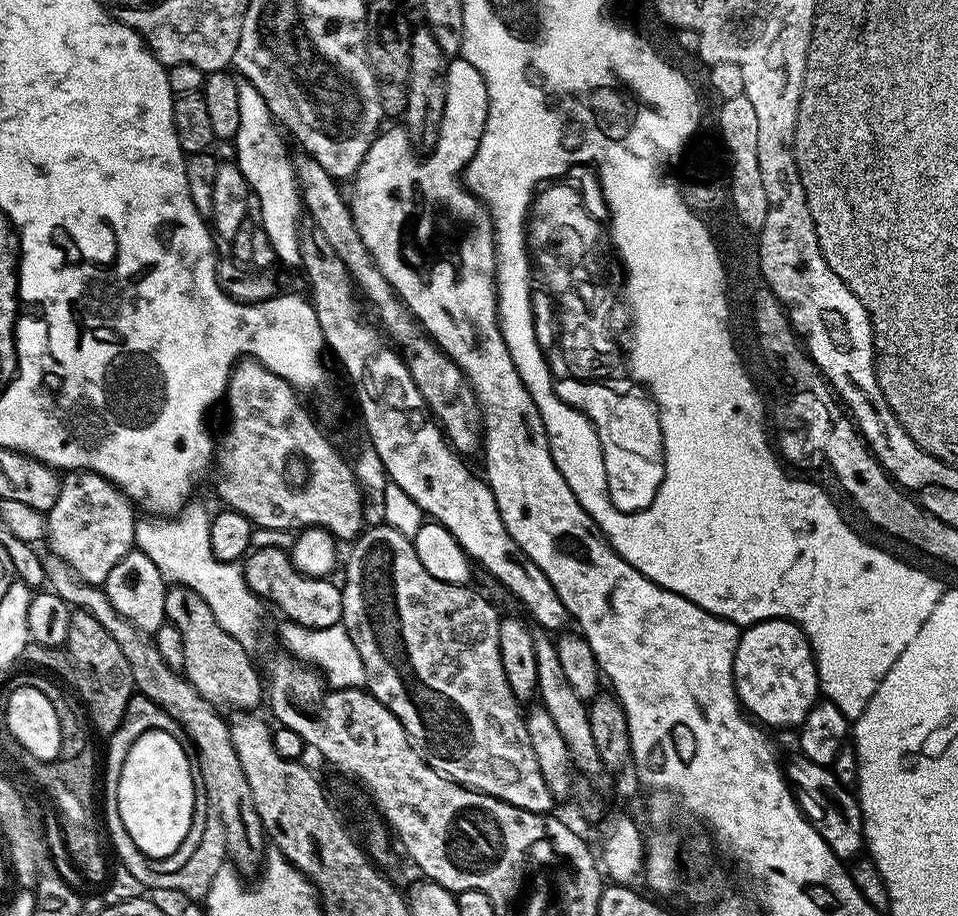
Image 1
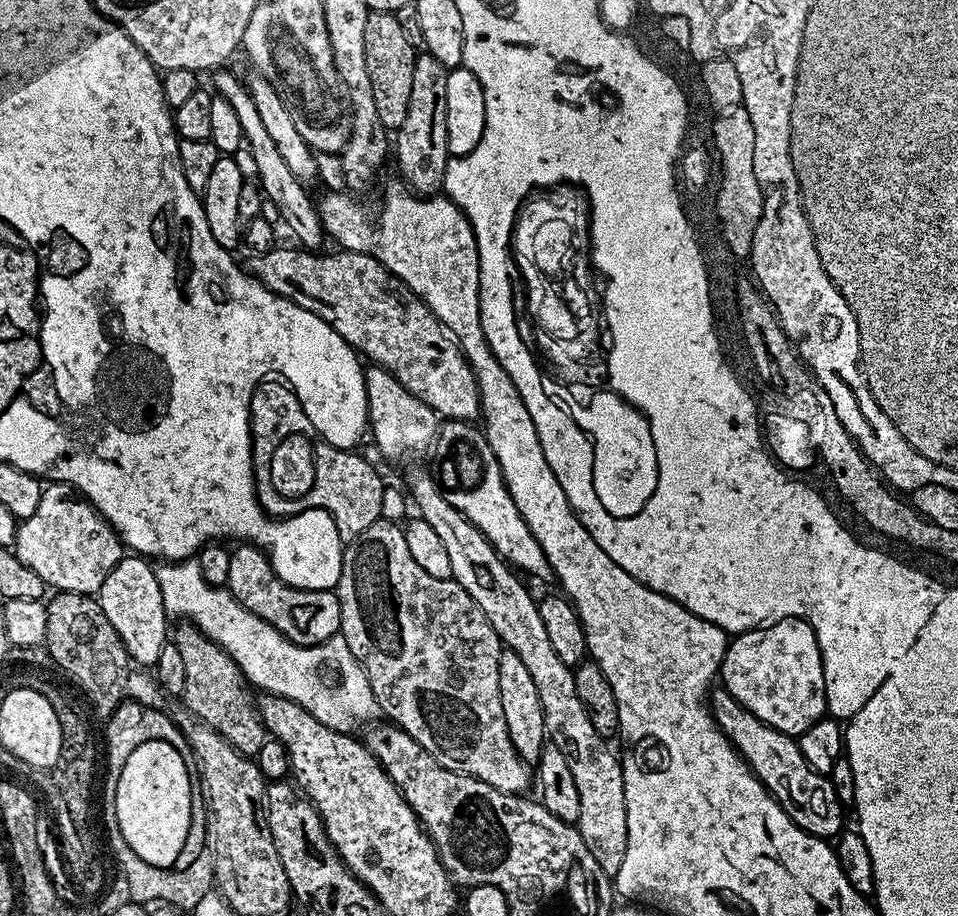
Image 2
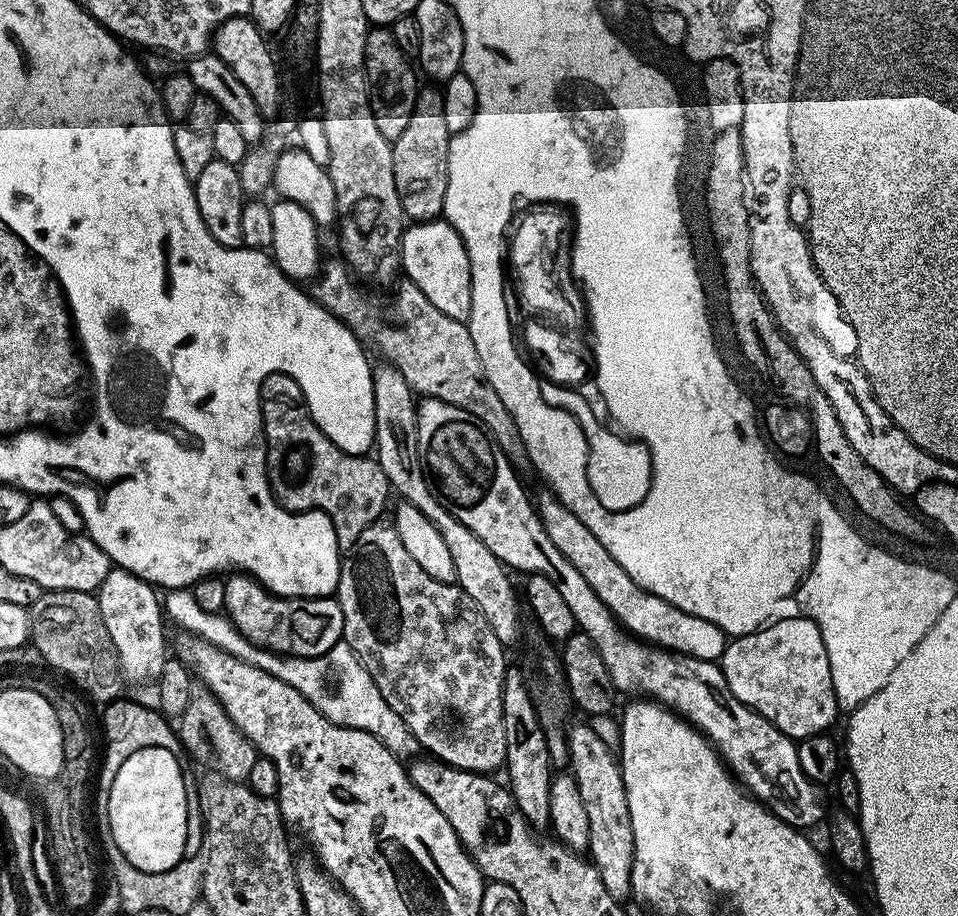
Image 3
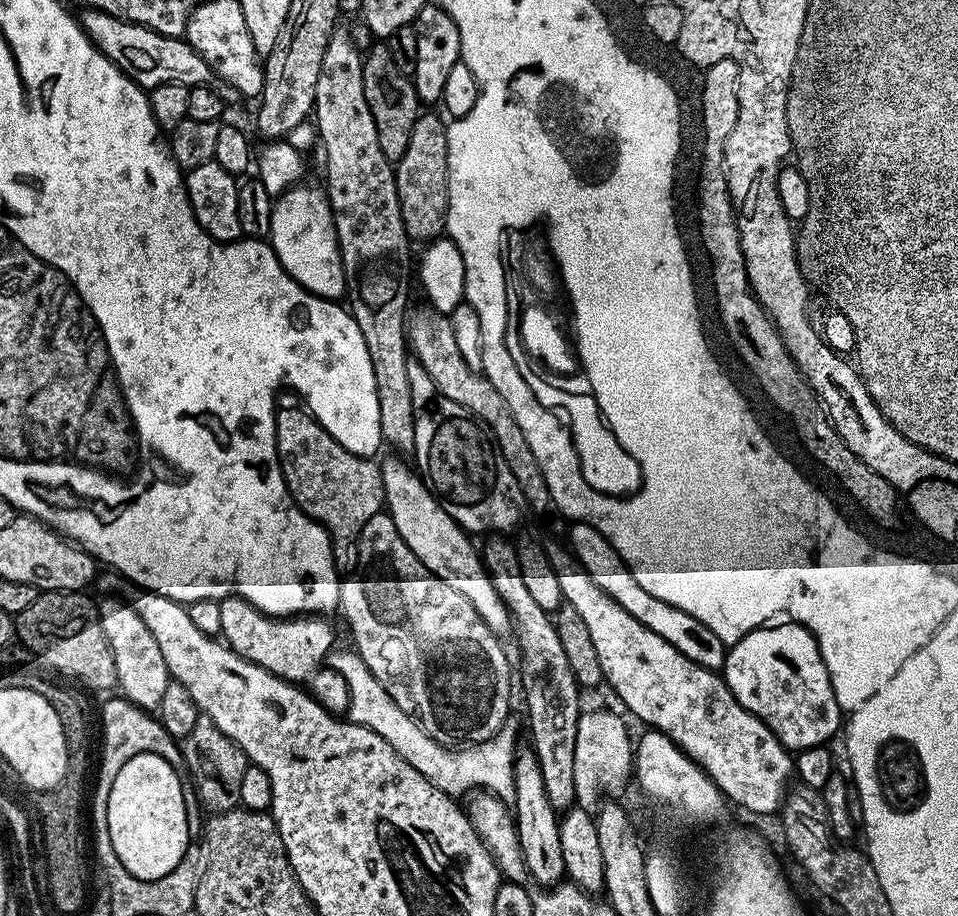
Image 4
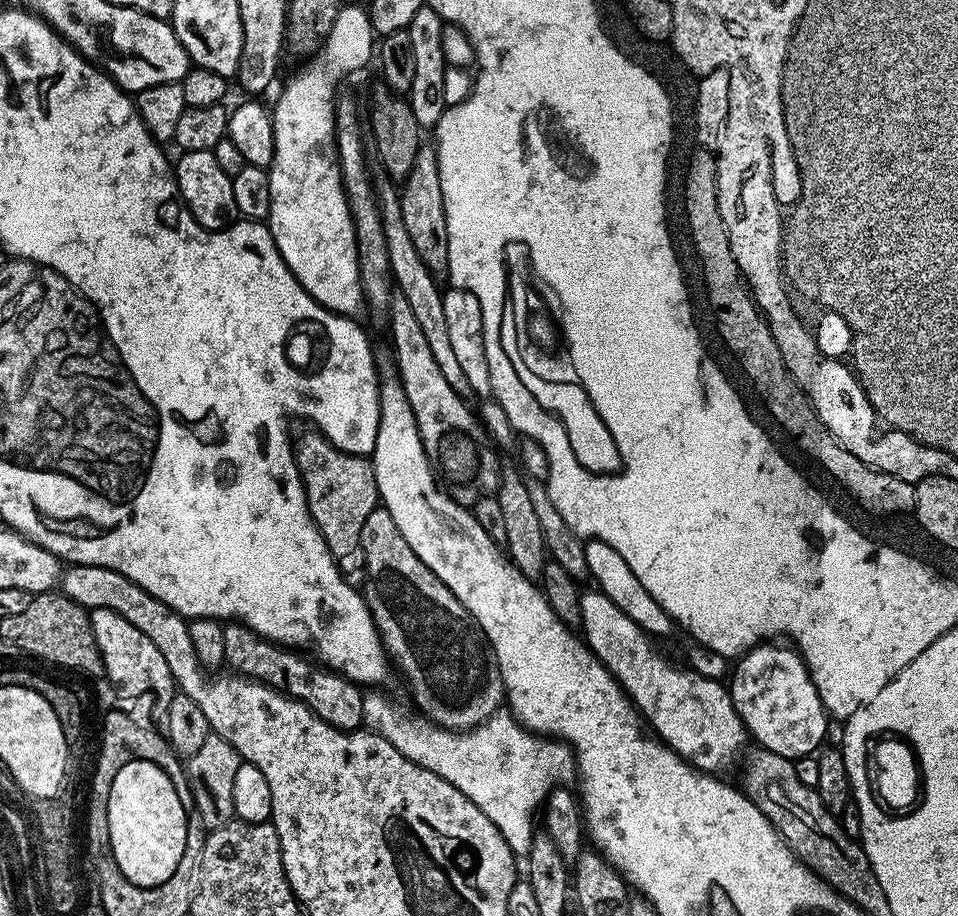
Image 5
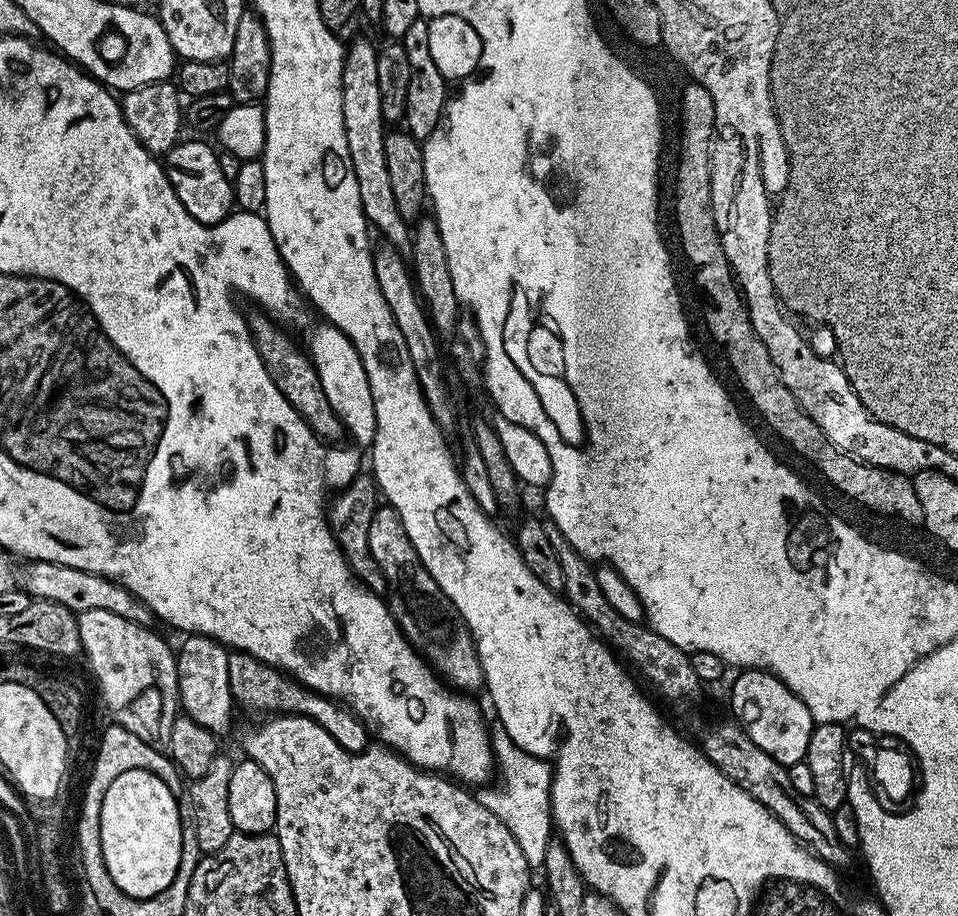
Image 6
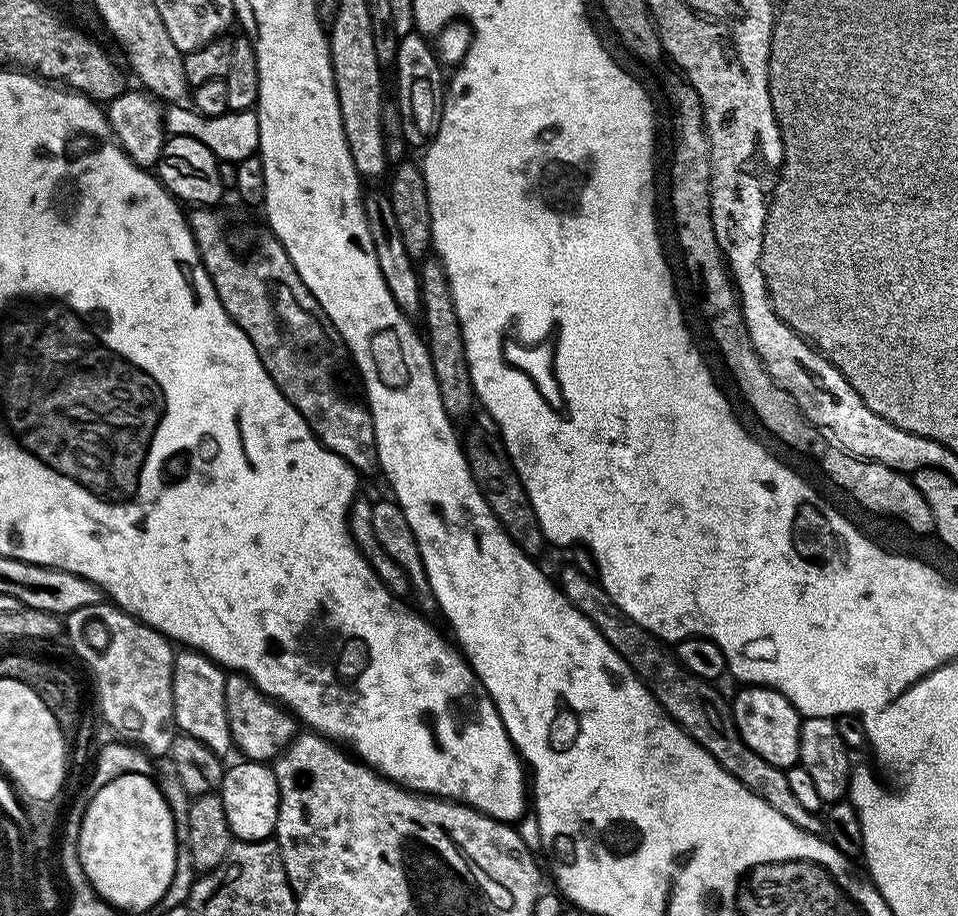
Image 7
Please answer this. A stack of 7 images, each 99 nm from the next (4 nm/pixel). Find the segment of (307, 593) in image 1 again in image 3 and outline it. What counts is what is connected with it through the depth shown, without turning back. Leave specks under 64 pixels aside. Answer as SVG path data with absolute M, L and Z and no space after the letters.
M232 574L224 580L226 602L223 615L252 644L282 656L324 656L341 643L344 615L339 599L332 596L276 596L253 576Z

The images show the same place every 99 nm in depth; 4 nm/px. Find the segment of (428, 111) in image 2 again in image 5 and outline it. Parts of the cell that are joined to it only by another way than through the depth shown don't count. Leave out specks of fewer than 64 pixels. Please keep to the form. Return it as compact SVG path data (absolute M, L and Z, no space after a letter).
M421 143L418 158L414 158L414 170L402 182L399 189L402 206L402 223L413 240L414 250L421 255L422 262L434 274L448 269L449 231L446 230L446 206L442 198L442 178L438 174L438 158L431 143Z

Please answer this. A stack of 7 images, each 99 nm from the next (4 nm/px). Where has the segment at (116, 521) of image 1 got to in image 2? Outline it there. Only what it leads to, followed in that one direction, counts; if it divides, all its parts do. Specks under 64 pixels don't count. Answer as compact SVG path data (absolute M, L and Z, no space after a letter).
M52 482L40 493L38 510L30 518L19 521L14 545L22 566L30 566L49 589L67 592L70 586L80 590L83 584L98 586L106 582L110 570L126 555L112 525L74 491L71 484Z

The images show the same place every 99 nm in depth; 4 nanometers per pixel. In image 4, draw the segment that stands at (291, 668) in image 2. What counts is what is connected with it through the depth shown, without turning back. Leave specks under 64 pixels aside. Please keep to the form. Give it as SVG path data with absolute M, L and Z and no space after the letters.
M355 650L338 652L331 657L330 666L335 672L342 674L342 678L346 678L346 686L350 686L350 702L346 716L351 723L361 724L374 730L374 734L378 734L393 748L398 758L410 762L410 766L414 766L414 770L418 770L422 778L426 778L447 796L460 798L460 795L463 797L465 794L483 790L493 792L499 800L515 801L514 766L518 751L516 739L520 736L520 728L522 732L521 721L519 724L515 718L505 720L498 734L483 740L480 744L467 746L440 744L435 736L430 735L417 722L415 716L406 714L406 710L398 706L398 702L394 702L394 698L386 694L386 690L382 690L382 682L378 682L378 678L370 674L359 652Z

